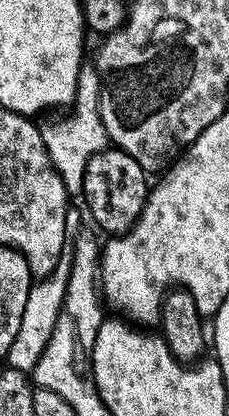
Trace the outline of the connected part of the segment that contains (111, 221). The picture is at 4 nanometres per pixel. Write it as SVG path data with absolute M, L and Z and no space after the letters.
M116 148L95 152L95 156L87 160L80 197L85 201L90 216L106 230L106 235L125 234L139 220L151 189L150 179L145 178L148 178L147 171L141 167L139 160Z

